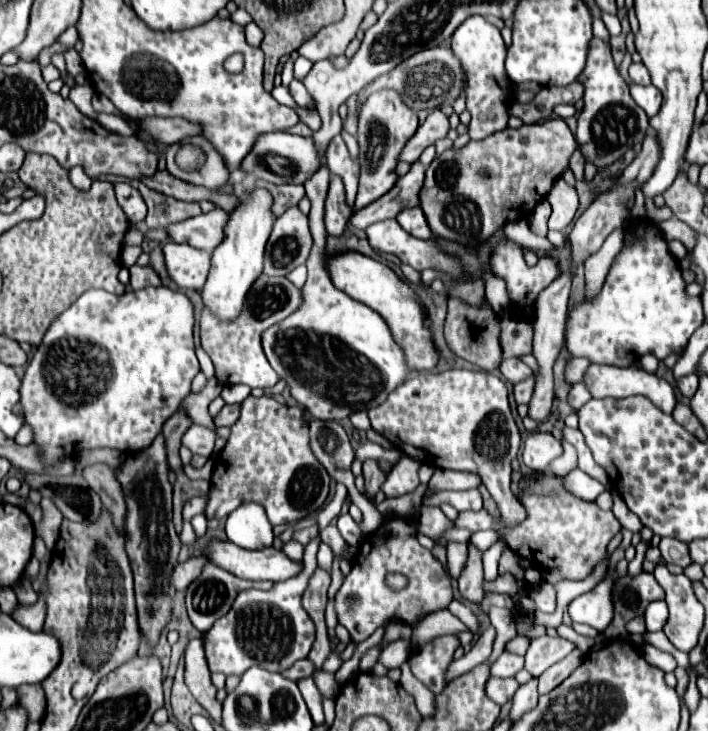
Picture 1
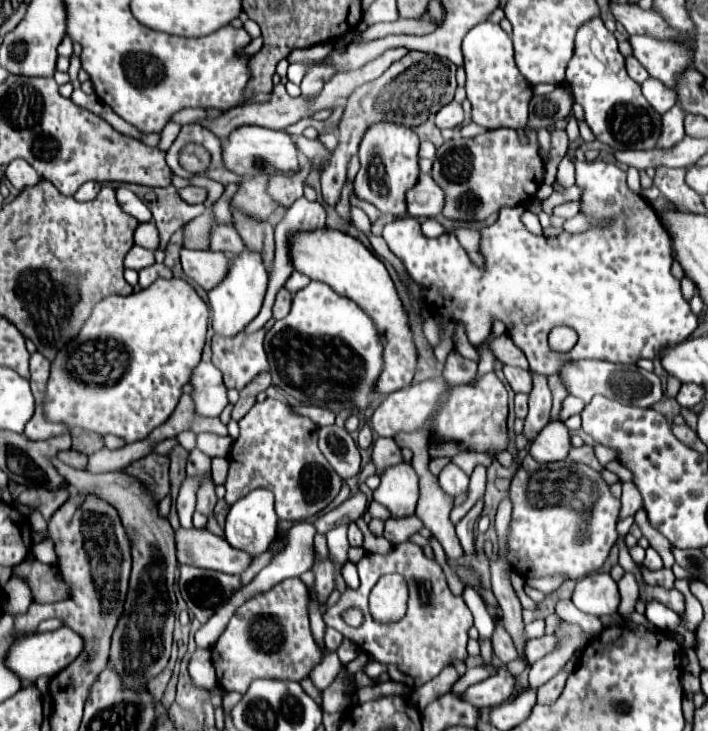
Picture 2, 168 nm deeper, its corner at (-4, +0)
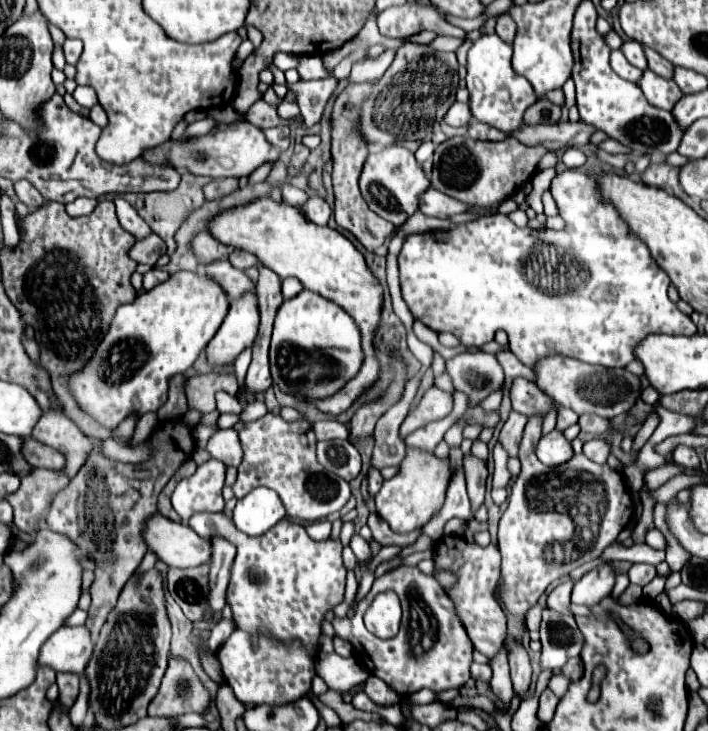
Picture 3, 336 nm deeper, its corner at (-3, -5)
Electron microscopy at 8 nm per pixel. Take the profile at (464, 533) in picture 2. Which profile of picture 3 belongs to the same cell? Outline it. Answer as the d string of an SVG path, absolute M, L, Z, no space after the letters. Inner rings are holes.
M467 453L463 457L465 467L465 479L467 479L467 493L473 505L473 511L479 509L485 497L485 479L487 479L487 461L475 457L473 453Z

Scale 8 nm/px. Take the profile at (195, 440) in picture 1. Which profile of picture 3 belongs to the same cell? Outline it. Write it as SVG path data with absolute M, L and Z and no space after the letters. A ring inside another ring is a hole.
M225 429L225 431L215 431L215 435L209 439L207 449L213 459L223 461L225 465L239 467L243 461L243 449L239 443L239 435L235 429Z

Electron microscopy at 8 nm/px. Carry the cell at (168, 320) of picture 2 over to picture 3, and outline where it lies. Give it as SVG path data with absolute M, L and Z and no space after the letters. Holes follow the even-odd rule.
M177 271L165 283L155 285L151 291L141 293L133 303L121 305L113 317L113 323L97 347L93 359L85 365L83 371L71 377L69 389L75 395L77 403L93 415L105 427L115 429L129 411L137 411L139 415L147 411L157 411L167 401L169 377L175 373L185 373L199 353L207 347L207 343L217 333L229 311L229 297L221 291L221 285L209 279L203 273L195 271Z

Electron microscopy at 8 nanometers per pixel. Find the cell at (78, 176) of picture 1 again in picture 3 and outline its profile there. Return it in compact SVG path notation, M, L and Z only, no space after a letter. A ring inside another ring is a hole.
M77 197L75 201L67 203L65 207L67 207L67 213L69 213L69 215L87 215L87 213L91 213L91 211L95 209L95 205L97 205L97 199Z

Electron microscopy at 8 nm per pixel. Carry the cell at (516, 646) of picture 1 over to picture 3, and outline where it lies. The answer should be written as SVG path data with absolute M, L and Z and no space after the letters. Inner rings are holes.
M539 603L533 605L533 607L527 611L527 615L525 615L525 623L527 623L527 629L529 629L529 631L539 631L541 611L543 611L543 607L541 607Z

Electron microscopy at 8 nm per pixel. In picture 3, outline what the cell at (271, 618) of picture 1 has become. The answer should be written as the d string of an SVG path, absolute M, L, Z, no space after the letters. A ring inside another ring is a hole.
M233 631L231 637L225 641L225 645L217 651L217 657L223 665L223 675L227 685L233 689L235 697L243 705L255 703L255 705L277 707L293 703L309 693L311 679L315 675L315 659L299 643L287 647L285 643L261 637L259 649L253 651L249 637L243 635L243 631Z

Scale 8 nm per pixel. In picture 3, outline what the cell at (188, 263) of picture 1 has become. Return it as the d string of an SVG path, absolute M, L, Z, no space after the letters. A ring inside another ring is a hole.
M215 261L205 267L205 273L221 283L229 299L239 299L245 293L255 293L255 283L241 269L235 269L229 261Z

